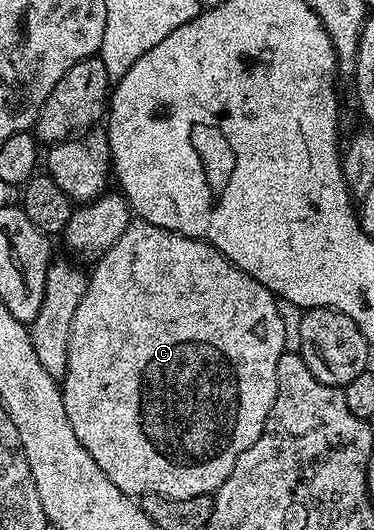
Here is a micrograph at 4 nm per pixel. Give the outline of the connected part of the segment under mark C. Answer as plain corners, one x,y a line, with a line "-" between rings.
135,218
131,221
128,229
124,229
120,241
116,241
116,245
112,245
112,249
108,249
102,254
101,259
97,260
93,267
94,272
91,270
88,275
84,297
80,301
80,305
76,305
76,317
72,317
72,333
68,341
68,369
60,383
62,400
64,401
64,413
68,413
68,421
72,425
72,431
76,433
76,437
84,445
84,449
88,449
92,461
96,461
96,465
100,465
100,469
106,474
108,481
112,481
112,485
116,485
116,489
120,489
125,495
131,497
163,495
173,499
200,497
201,495
213,496
218,487
224,485
228,473
232,473
232,465
236,465
240,453
244,453
244,449
251,447
262,435
264,425
268,421
268,413
276,401
276,389
278,388
276,383
276,365
280,365
282,352
287,350
288,347
288,343
286,343
286,323
282,320
281,309
283,310
283,308
280,306
279,300
268,288
260,285
260,281
256,281
248,273
241,271
235,263
228,261
228,257
224,257
211,243
205,243
203,239
189,239
187,235
181,235
175,231
152,225
146,219

